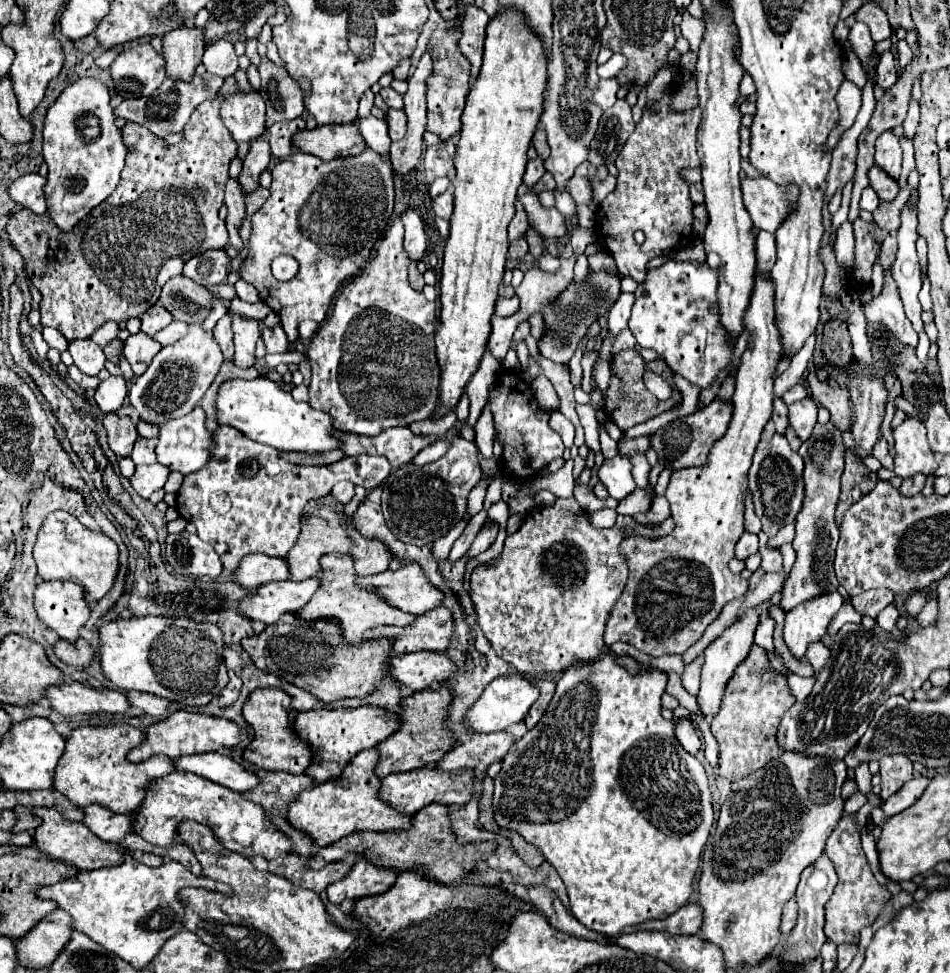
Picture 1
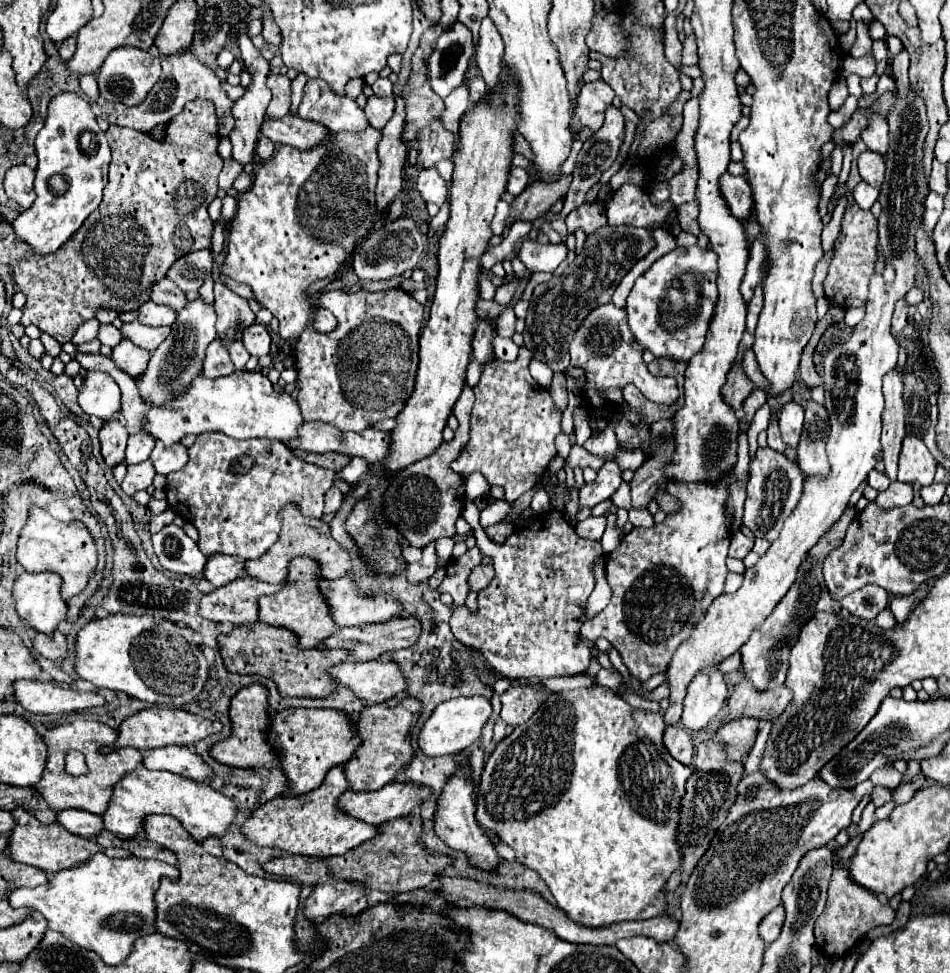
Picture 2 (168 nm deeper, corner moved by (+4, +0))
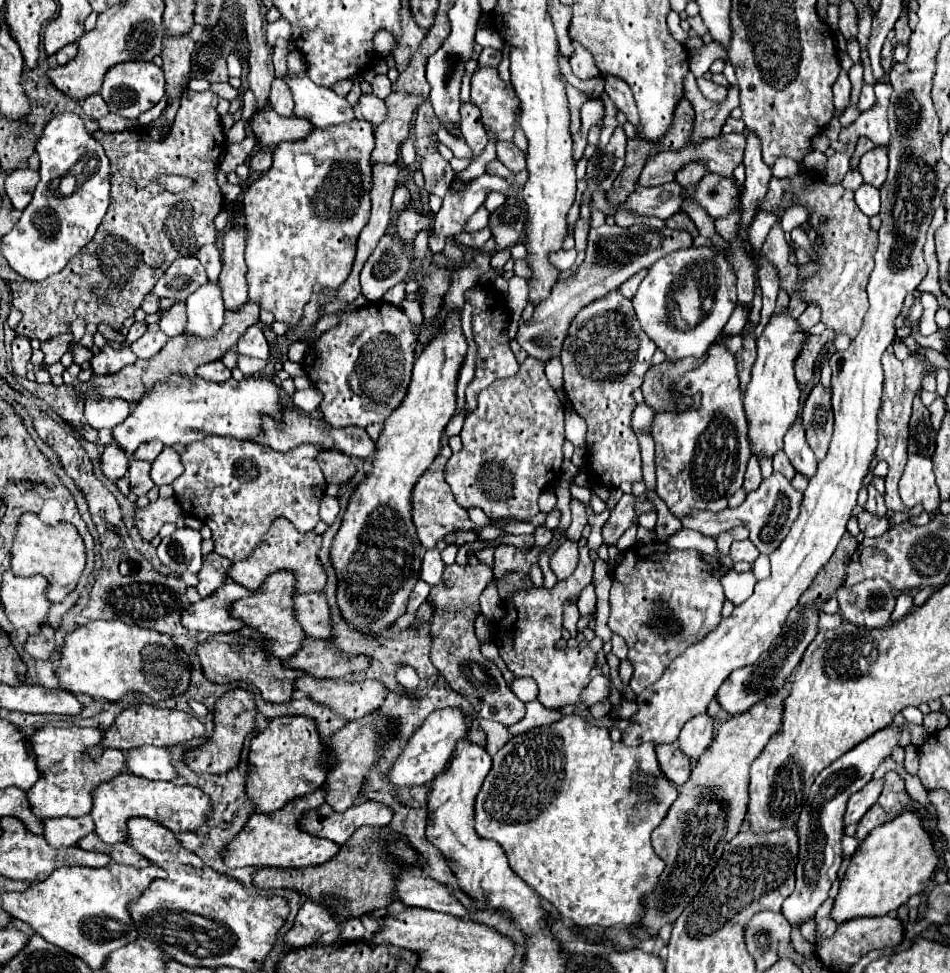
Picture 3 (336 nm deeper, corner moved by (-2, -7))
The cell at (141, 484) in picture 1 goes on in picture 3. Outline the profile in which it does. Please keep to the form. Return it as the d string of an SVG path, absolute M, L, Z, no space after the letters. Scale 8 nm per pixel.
M131 459L129 461L129 481L131 481L131 491L135 495L147 495L147 491L153 487L153 481L149 477L151 471L151 463L147 461L139 461L139 459Z

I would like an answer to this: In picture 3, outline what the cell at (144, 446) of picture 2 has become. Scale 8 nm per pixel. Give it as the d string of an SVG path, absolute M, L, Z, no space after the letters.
M149 441L149 443L139 445L139 449L131 457L133 459L143 459L143 461L153 461L161 451L163 451L163 443L161 441Z

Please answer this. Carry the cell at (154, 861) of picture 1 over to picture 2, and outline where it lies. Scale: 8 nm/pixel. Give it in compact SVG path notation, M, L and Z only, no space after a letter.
M17 808L11 814L17 820L17 826L9 838L9 856L15 862L31 864L45 872L57 872L57 870L67 870L71 866L81 866L97 852L105 852L107 856L133 856L133 854L129 854L129 850L101 848L101 846L97 846L97 842L93 842L89 838L67 834L67 830L61 824L41 824L41 822L37 822L37 818L33 818L33 814L27 814L27 810Z

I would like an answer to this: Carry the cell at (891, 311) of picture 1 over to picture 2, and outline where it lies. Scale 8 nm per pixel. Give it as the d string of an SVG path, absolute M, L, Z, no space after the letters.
M861 306L861 308L849 308L847 312L845 312L845 324L847 326L857 326L859 324L859 320L865 316L865 306Z

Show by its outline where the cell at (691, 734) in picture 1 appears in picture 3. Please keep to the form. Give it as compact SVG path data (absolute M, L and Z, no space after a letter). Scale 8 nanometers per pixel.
M677 743L659 745L655 749L655 753L657 753L659 767L661 767L663 775L667 777L667 781L671 781L675 787L681 787L691 773L691 763L681 753L681 749L677 749Z

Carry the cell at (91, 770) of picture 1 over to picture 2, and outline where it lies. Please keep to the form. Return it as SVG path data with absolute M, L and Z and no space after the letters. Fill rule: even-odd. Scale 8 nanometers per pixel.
M73 722L65 726L55 726L47 730L43 736L47 748L49 748L49 758L47 766L43 772L41 782L35 784L39 794L45 798L45 802L53 810L67 810L67 808L81 808L93 814L105 814L105 806L109 806L109 798L113 796L113 786L121 782L121 778L135 768L141 766L141 752L135 748L115 748L117 740L117 730L101 724L101 722ZM69 750L79 750L85 754L87 760L87 774L75 778L65 772L65 756Z

